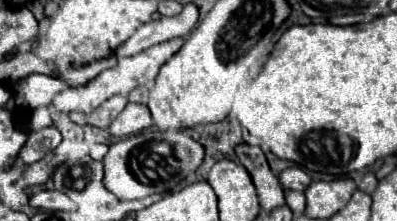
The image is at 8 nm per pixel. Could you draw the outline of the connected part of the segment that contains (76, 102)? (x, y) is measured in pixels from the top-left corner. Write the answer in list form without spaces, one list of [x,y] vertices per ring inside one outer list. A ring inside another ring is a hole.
[[[173,38],[173,40],[167,40],[167,42],[161,42],[157,46],[151,46],[135,56],[127,56],[127,58],[119,58],[117,66],[109,68],[109,70],[103,70],[97,78],[89,80],[87,84],[83,86],[75,86],[75,88],[65,88],[61,90],[55,98],[53,98],[53,106],[59,110],[59,112],[73,112],[73,110],[79,110],[79,112],[93,112],[101,102],[105,102],[107,98],[115,96],[115,94],[123,94],[127,96],[133,88],[137,86],[143,86],[151,80],[155,80],[159,68],[181,48],[183,44],[183,38]]]

